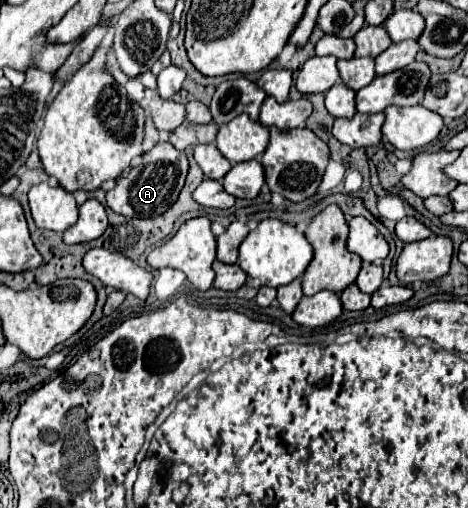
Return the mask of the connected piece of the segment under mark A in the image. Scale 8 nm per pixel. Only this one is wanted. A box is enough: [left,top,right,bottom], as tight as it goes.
[106,143,188,219]

